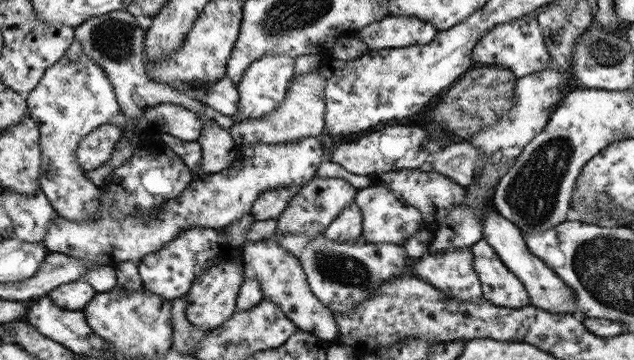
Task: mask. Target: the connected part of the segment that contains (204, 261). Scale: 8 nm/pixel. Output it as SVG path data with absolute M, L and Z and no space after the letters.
M196 226L182 230L177 237L166 242L158 251L146 254L138 260L138 273L145 289L173 300L189 295L193 282L200 274L203 274L210 266L231 261L232 255L238 249L228 241L227 237L223 236L222 229Z

